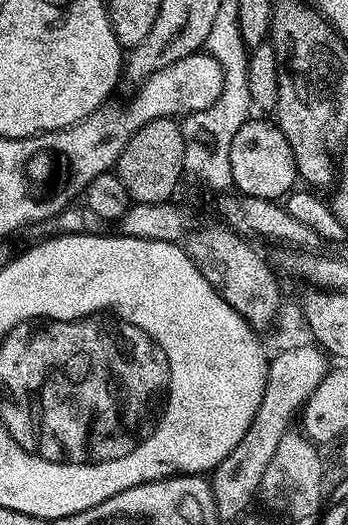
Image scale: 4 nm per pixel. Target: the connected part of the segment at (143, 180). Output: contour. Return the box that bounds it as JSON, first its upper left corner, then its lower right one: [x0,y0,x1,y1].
[114,117,184,203]

